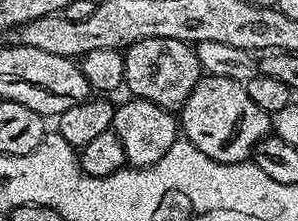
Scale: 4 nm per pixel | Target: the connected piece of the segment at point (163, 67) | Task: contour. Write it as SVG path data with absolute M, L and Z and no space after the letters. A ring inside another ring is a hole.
M143 38L139 42L129 45L128 48L124 49L124 53L124 87L129 88L128 95L138 100L150 100L170 110L180 110L185 105L191 90L195 90L195 86L201 81L203 75L199 66L196 47L179 38Z

